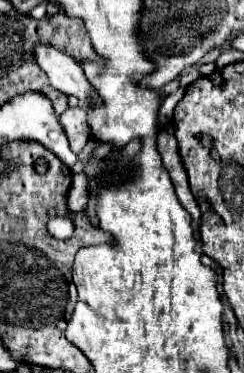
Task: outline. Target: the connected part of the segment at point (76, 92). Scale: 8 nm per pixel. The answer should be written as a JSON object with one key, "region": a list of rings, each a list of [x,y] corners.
{"region":[[[36,45],[34,47],[34,59],[38,67],[48,75],[50,85],[66,95],[78,97],[82,103],[86,103],[90,97],[94,97],[94,91],[82,71],[82,67],[64,51],[52,47],[52,45]]]}

